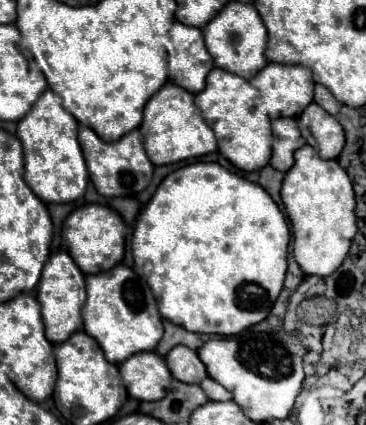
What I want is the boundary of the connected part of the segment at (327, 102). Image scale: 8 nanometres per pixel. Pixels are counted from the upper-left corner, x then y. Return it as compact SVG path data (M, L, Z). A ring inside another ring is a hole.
M317 84L315 86L315 102L321 106L321 108L325 108L329 114L337 114L339 112L339 108L341 108L341 104L335 100L335 96L331 96L331 92L327 90L327 88L323 88L321 84Z

